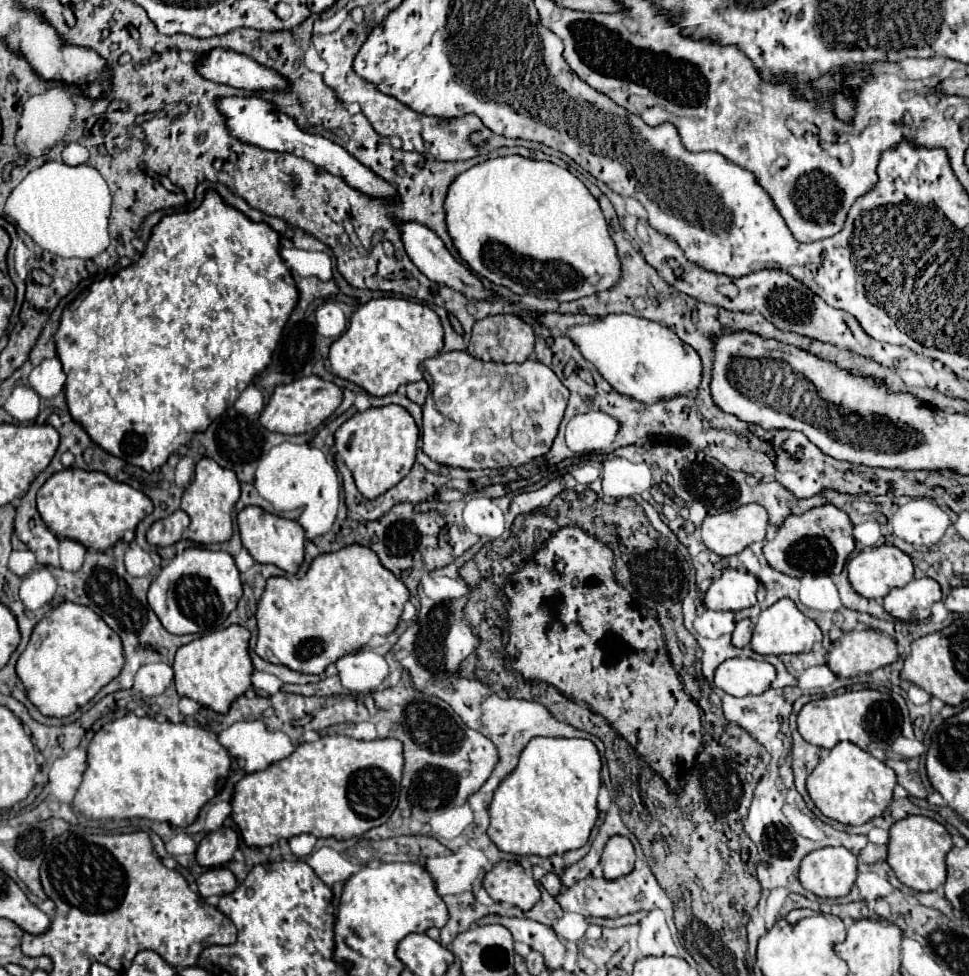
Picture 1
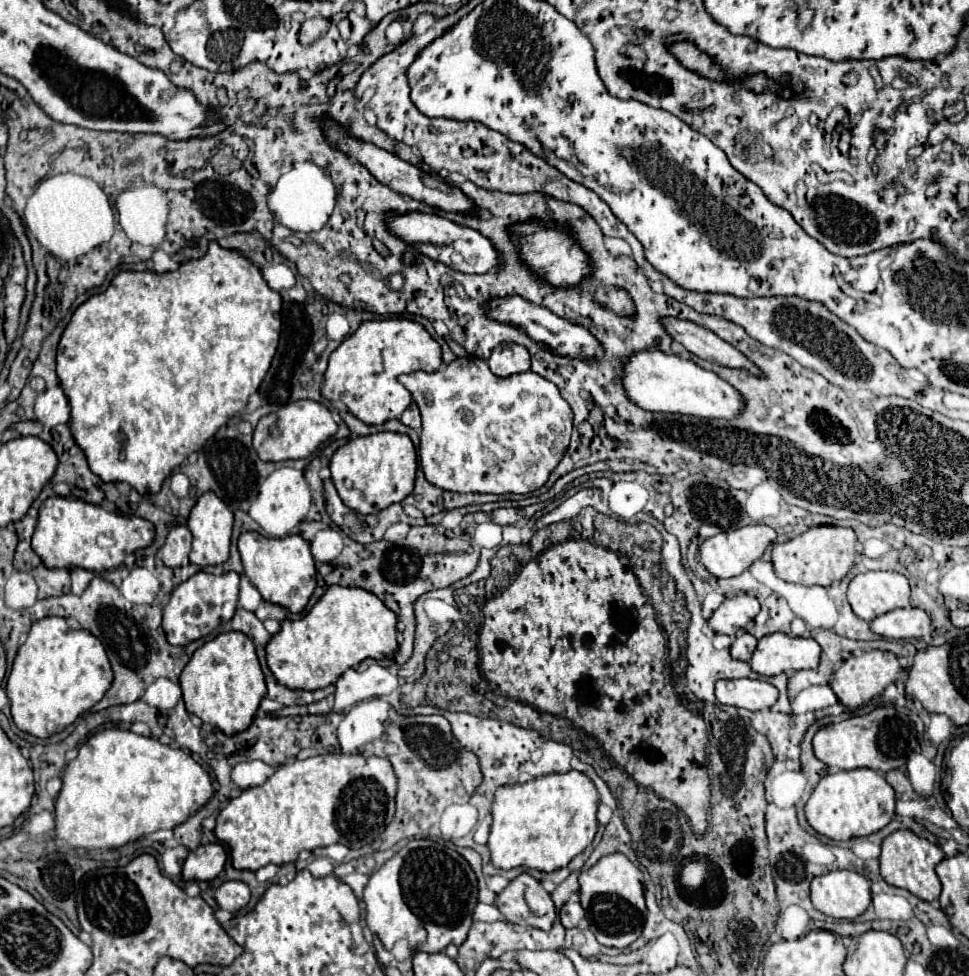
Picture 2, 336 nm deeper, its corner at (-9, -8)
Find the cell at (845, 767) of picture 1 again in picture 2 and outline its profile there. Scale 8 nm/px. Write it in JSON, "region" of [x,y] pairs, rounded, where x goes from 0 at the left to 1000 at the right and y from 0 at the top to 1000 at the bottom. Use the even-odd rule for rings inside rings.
{"region":[[[880,788],[853,792],[849,800],[839,808],[831,837],[835,845],[845,853],[862,862],[876,862],[878,858],[895,858],[911,849],[924,835],[924,810],[913,796],[901,788]]]}

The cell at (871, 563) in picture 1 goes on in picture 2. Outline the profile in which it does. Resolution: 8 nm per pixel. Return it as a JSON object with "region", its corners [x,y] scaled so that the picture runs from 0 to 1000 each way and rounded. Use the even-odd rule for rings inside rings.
{"region":[[[895,585],[886,587],[874,606],[880,628],[899,636],[920,624],[938,622],[938,595],[930,587]]]}

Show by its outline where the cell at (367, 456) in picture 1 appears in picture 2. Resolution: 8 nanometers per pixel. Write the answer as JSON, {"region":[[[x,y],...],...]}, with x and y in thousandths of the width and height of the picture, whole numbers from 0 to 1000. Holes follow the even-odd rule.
{"region":[[[385,444],[368,448],[350,458],[340,472],[342,491],[354,515],[366,526],[391,526],[393,522],[414,515],[426,505],[426,493],[430,483],[430,464],[420,446],[412,444]]]}

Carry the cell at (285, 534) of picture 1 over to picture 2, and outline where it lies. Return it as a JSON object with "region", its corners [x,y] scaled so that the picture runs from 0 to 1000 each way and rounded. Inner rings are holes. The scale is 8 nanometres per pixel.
{"region":[[[251,546],[247,550],[247,567],[253,589],[267,603],[273,616],[294,622],[300,628],[311,628],[315,624],[327,599],[325,575],[317,554],[313,554],[309,548],[276,552],[267,546]]]}

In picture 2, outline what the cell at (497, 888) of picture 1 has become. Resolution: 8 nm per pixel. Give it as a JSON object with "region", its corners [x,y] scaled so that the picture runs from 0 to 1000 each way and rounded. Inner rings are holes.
{"region":[[[544,894],[531,899],[515,917],[511,927],[525,946],[546,948],[567,954],[575,942],[575,931],[569,917],[554,901]]]}

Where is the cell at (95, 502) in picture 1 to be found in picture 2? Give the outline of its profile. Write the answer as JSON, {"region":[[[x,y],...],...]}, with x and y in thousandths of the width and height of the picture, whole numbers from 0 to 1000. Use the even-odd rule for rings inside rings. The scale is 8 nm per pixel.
{"region":[[[51,509],[40,519],[40,534],[34,546],[34,565],[49,583],[90,583],[104,587],[127,577],[131,567],[154,560],[158,556],[160,540],[139,528],[123,528],[104,517],[94,517],[82,511]]]}

